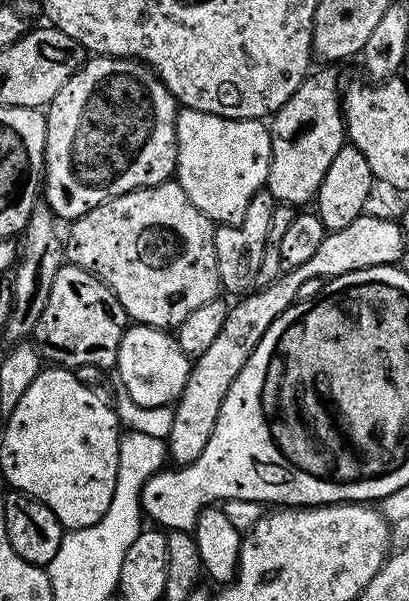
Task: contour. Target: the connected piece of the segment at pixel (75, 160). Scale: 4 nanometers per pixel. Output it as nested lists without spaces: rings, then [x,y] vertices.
[[[94,55],[89,58],[75,73],[70,76],[68,83],[50,100],[46,114],[46,152],[44,156],[44,176],[40,181],[40,193],[45,205],[50,208],[55,218],[64,219],[69,223],[76,217],[84,216],[92,207],[96,207],[105,201],[111,201],[113,197],[124,195],[133,189],[143,189],[149,185],[158,185],[162,181],[171,180],[178,163],[178,144],[176,143],[176,119],[180,106],[168,87],[158,78],[158,74],[149,65],[135,61],[128,57],[103,57]]]

